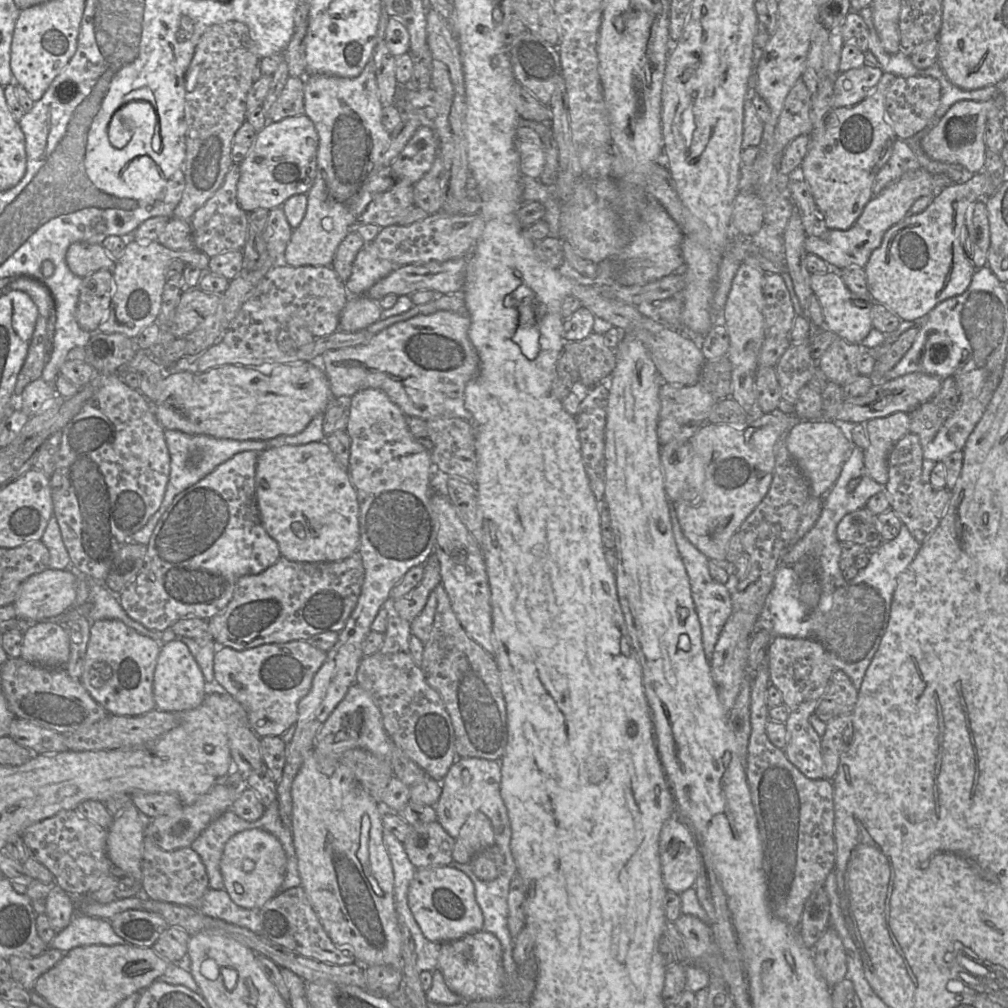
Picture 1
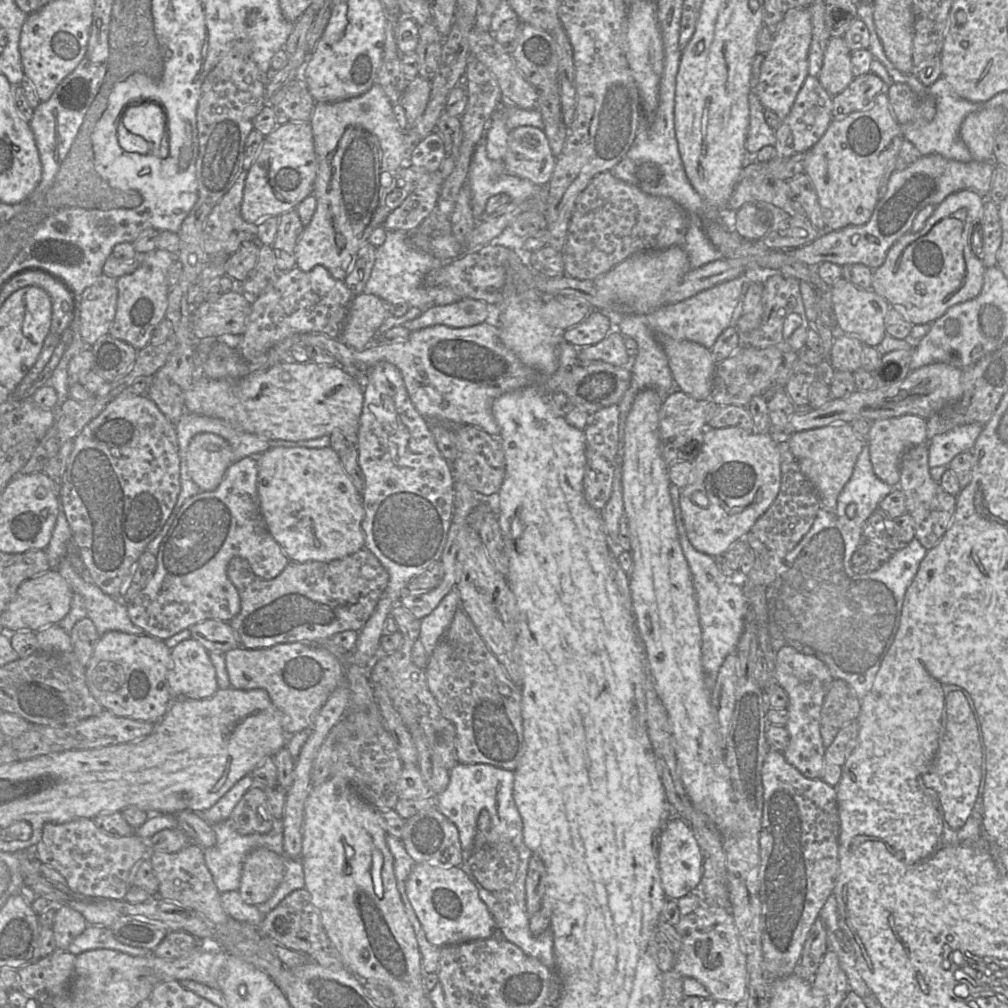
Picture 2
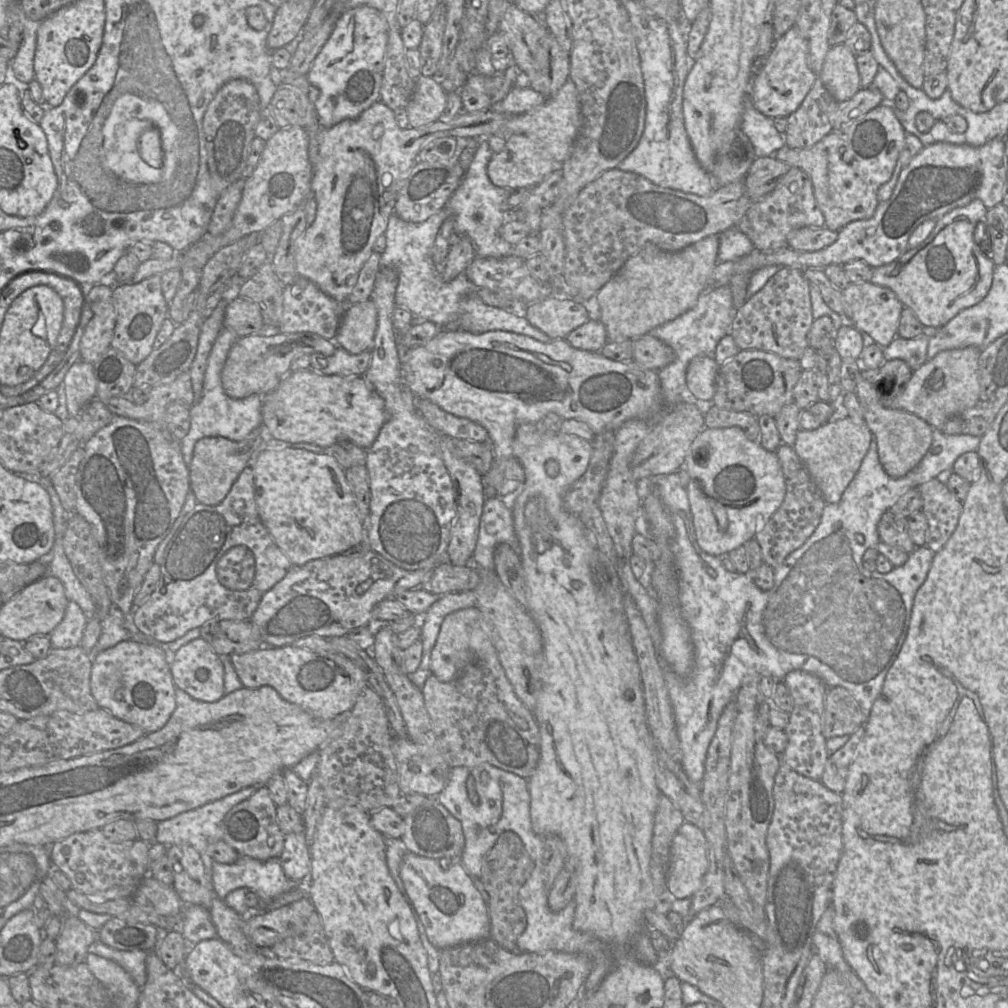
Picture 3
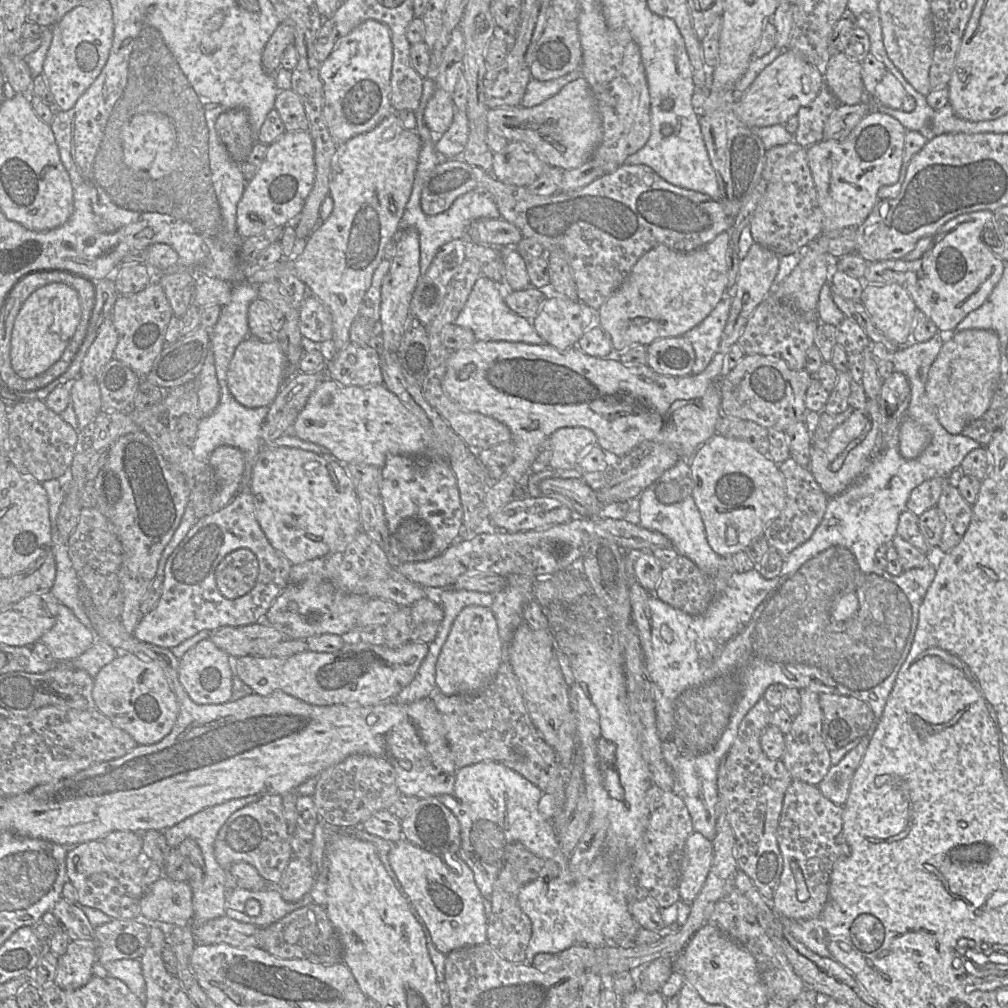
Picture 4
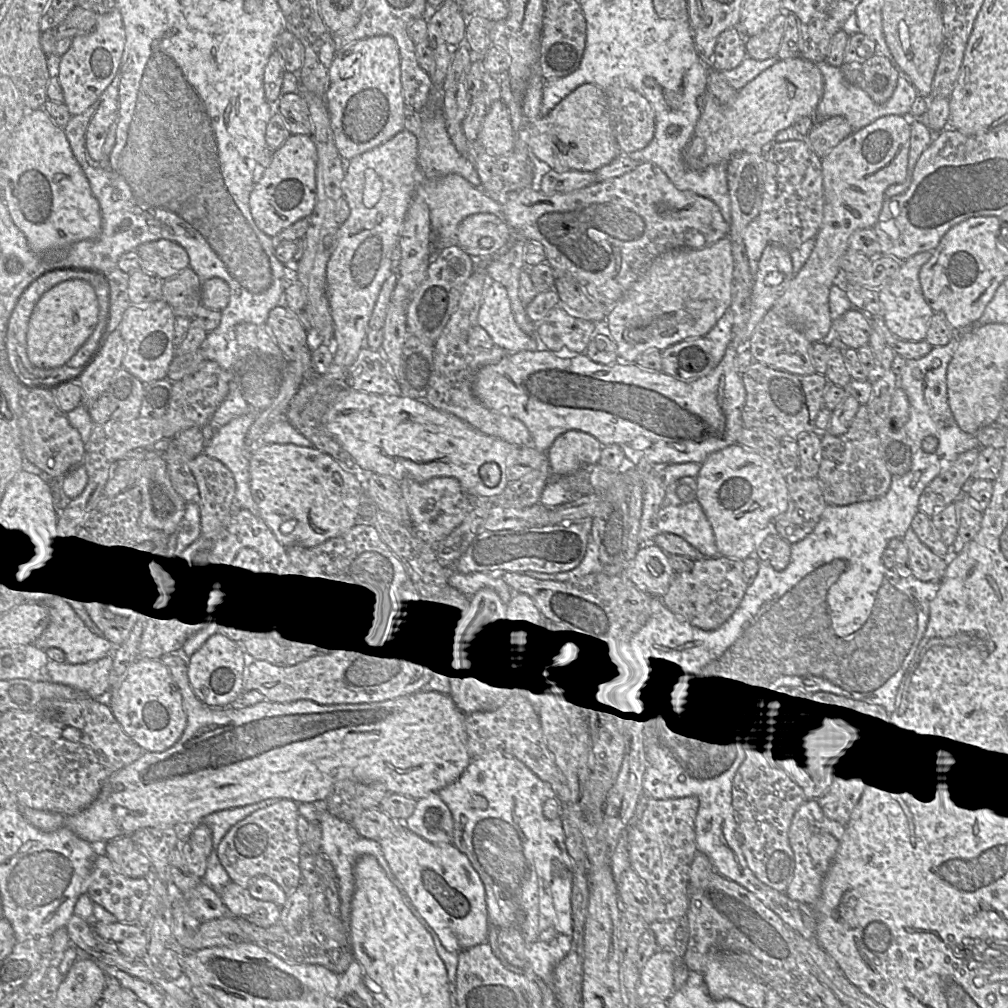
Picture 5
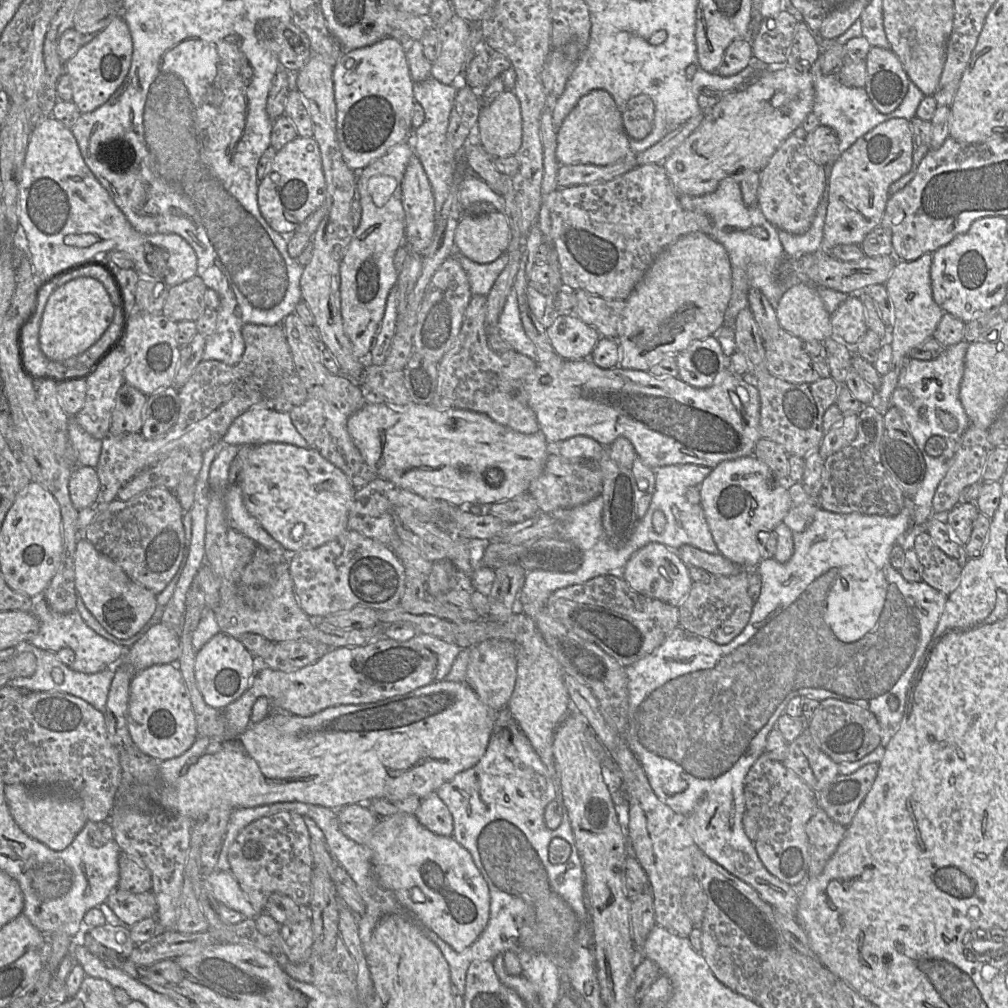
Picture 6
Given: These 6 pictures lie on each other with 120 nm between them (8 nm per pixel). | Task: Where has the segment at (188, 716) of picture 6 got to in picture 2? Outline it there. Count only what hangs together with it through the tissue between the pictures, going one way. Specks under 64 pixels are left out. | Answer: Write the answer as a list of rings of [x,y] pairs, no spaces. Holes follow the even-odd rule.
[[[108,631],[101,635],[86,666],[91,695],[115,716],[157,723],[173,702],[167,683],[170,651],[165,642],[148,634]]]

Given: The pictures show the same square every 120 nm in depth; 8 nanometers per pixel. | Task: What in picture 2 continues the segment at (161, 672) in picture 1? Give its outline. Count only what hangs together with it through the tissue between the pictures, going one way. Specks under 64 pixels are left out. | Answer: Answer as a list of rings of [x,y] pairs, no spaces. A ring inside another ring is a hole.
[[[189,638],[172,648],[167,683],[173,700],[211,697],[218,685],[215,668],[205,647]]]

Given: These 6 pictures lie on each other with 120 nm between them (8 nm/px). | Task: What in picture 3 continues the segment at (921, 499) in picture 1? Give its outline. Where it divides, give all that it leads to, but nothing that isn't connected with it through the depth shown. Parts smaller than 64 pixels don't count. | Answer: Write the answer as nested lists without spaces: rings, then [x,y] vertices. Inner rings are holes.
[[[937,478],[927,481],[917,488],[923,502],[921,511],[928,524],[926,546],[933,553],[937,553],[945,546],[957,528],[963,503]]]

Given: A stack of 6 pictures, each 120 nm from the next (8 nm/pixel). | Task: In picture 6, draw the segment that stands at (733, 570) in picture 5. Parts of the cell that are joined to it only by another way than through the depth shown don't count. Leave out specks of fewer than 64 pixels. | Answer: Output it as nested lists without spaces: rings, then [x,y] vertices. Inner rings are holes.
[[[748,570],[733,576],[712,576],[707,583],[693,582],[679,609],[679,623],[685,631],[720,645],[730,643],[749,623],[754,602],[749,595]]]

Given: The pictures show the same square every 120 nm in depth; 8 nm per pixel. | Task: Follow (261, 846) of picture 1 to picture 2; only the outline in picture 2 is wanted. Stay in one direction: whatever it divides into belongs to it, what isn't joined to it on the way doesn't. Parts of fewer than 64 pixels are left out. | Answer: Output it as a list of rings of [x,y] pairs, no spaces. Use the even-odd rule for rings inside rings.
[[[256,848],[244,860],[238,891],[246,904],[258,906],[273,895],[283,877],[283,856]]]

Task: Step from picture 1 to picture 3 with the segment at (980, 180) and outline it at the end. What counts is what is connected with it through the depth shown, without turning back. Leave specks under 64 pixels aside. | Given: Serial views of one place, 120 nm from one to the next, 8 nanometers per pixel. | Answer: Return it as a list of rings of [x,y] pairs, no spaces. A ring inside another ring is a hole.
[[[974,200],[948,212],[936,221],[931,234],[919,246],[908,249],[892,263],[873,268],[871,283],[890,288],[924,326],[943,327],[962,310],[981,302],[992,286],[995,264],[975,242],[975,226],[985,220],[987,211],[982,201]]]

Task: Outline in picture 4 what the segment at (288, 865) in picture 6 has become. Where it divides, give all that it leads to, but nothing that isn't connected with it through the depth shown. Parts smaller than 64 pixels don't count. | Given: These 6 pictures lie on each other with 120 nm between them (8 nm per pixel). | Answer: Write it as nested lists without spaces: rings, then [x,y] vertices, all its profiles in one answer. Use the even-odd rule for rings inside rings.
[[[266,794],[257,802],[235,811],[218,832],[214,855],[218,864],[228,873],[234,863],[246,862],[259,872],[269,886],[277,888],[285,868],[294,856],[290,829],[283,815],[282,796]]]

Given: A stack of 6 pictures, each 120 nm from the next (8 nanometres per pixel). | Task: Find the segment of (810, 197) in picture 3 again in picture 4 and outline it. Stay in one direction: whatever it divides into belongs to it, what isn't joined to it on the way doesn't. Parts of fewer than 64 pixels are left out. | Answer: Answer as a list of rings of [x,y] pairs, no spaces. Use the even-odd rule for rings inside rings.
[[[794,140],[766,152],[763,179],[766,190],[749,223],[754,243],[787,256],[805,248],[823,231],[823,212],[819,206],[807,150]]]

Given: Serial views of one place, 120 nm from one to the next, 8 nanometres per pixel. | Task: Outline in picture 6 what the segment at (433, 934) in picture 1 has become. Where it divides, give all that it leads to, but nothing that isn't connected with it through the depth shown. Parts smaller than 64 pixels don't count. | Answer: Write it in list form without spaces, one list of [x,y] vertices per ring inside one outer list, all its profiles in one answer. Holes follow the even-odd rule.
[[[398,813],[379,817],[365,844],[371,852],[373,871],[379,885],[391,891],[397,901],[415,914],[424,926],[457,952],[464,951],[479,938],[489,920],[489,888],[469,851],[453,836],[431,832],[420,824],[415,814]]]

